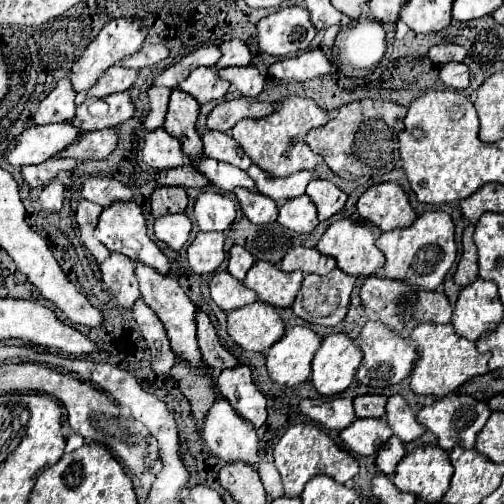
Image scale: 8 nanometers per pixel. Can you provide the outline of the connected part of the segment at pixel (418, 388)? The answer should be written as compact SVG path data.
M426 323L418 325L410 339L416 345L416 365L412 369L412 381L410 389L416 395L434 395L434 397L446 397L448 393L454 393L460 385L464 385L468 379L474 375L484 375L488 373L488 353L478 353L476 345L460 335L454 333L454 327L448 325L436 325L436 323Z

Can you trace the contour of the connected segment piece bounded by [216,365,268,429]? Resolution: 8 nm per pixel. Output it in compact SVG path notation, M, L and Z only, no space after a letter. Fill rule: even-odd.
M238 365L236 369L224 369L216 379L218 391L228 399L234 411L260 429L268 417L266 397L252 383L252 373L248 365Z

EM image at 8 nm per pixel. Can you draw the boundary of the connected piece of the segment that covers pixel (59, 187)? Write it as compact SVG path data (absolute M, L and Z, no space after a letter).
M50 181L50 185L42 189L38 201L44 211L60 211L64 203L64 185L60 181Z

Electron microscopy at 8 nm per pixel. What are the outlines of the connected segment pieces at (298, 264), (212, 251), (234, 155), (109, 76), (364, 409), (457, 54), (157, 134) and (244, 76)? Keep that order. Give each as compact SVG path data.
M292 247L280 261L282 271L302 271L302 273L318 273L326 275L336 267L336 261L332 257L326 257L318 253L316 249L308 247Z
M196 233L196 239L188 247L188 263L190 269L198 275L210 275L214 273L224 261L224 233Z
M206 131L202 135L202 143L204 143L204 153L216 161L236 165L238 169L248 169L252 165L252 161L244 155L240 145L228 133Z
M122 65L110 67L100 77L100 81L90 89L88 97L106 97L106 95L112 95L112 93L128 91L134 85L136 77L138 77L138 69L126 69Z
M364 395L364 397L356 397L354 399L354 409L356 409L356 417L374 417L374 419L382 419L384 417L384 409L386 409L386 397L384 395Z
M436 45L428 51L428 57L436 65L446 65L450 61L464 61L466 49L460 45Z
M156 129L146 135L142 155L144 155L144 163L156 171L184 165L184 153L182 153L180 141L174 139L164 129Z
M246 65L246 67L228 67L228 69L220 69L218 75L226 81L230 81L232 85L236 85L236 89L244 95L244 97L258 97L262 87L264 87L264 77L258 73L258 69L254 65Z

